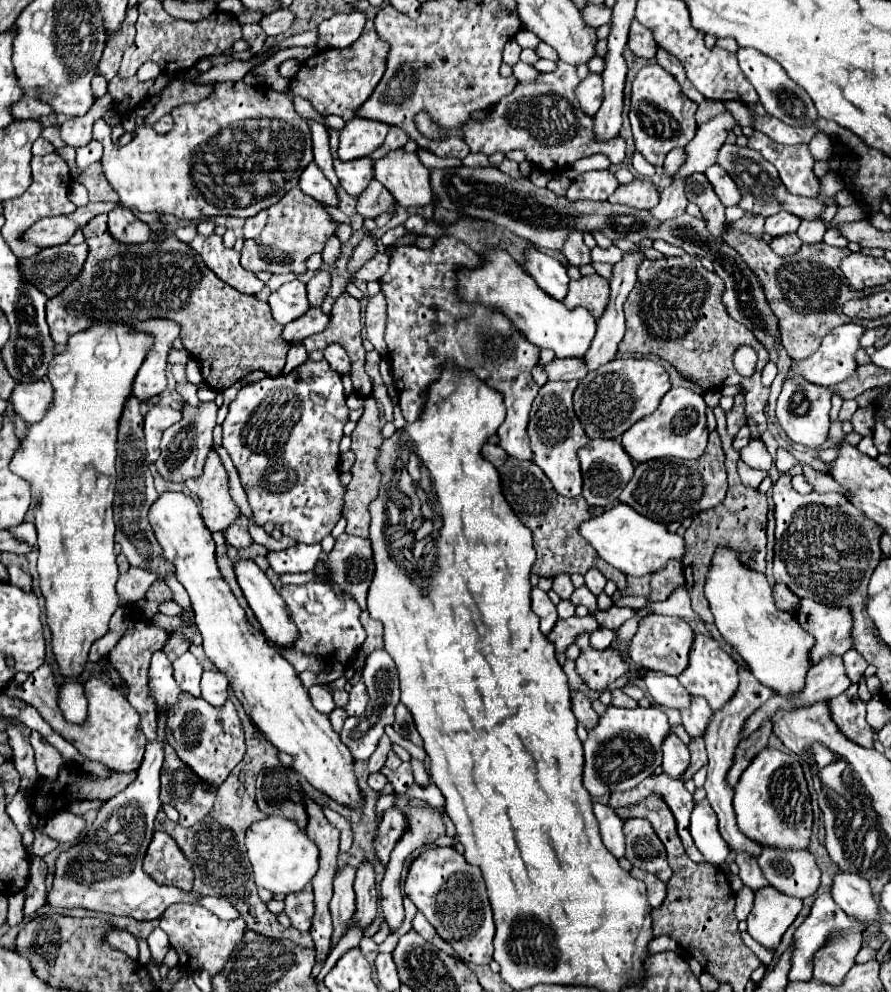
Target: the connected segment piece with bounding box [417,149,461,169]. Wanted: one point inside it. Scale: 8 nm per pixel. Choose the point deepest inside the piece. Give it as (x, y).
(425, 157)

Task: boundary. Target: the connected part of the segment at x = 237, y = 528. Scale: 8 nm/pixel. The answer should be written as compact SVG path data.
M241 515L237 517L237 521L233 521L233 525L229 525L229 529L223 531L227 543L231 543L233 547L247 547L251 545L251 537L249 537L249 517Z

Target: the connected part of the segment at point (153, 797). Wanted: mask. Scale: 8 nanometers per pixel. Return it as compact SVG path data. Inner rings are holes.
M165 713L157 717L157 741L147 743L143 763L137 771L137 779L111 797L101 809L95 823L87 829L85 837L69 851L57 857L53 891L47 895L47 903L57 907L85 907L93 911L105 911L113 915L125 915L139 921L161 917L161 913L175 903L197 903L219 915L221 919L237 919L241 913L233 909L227 899L201 895L197 891L183 891L179 887L163 887L143 871L143 859L153 837L155 815L161 807L159 799L159 771L163 765L165 743Z

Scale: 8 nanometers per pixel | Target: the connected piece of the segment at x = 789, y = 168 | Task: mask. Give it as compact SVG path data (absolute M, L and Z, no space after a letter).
M755 131L749 137L749 147L759 151L767 161L771 161L783 185L793 195L813 197L817 195L819 181L813 175L813 155L809 153L807 145L777 145L765 137L765 133Z

